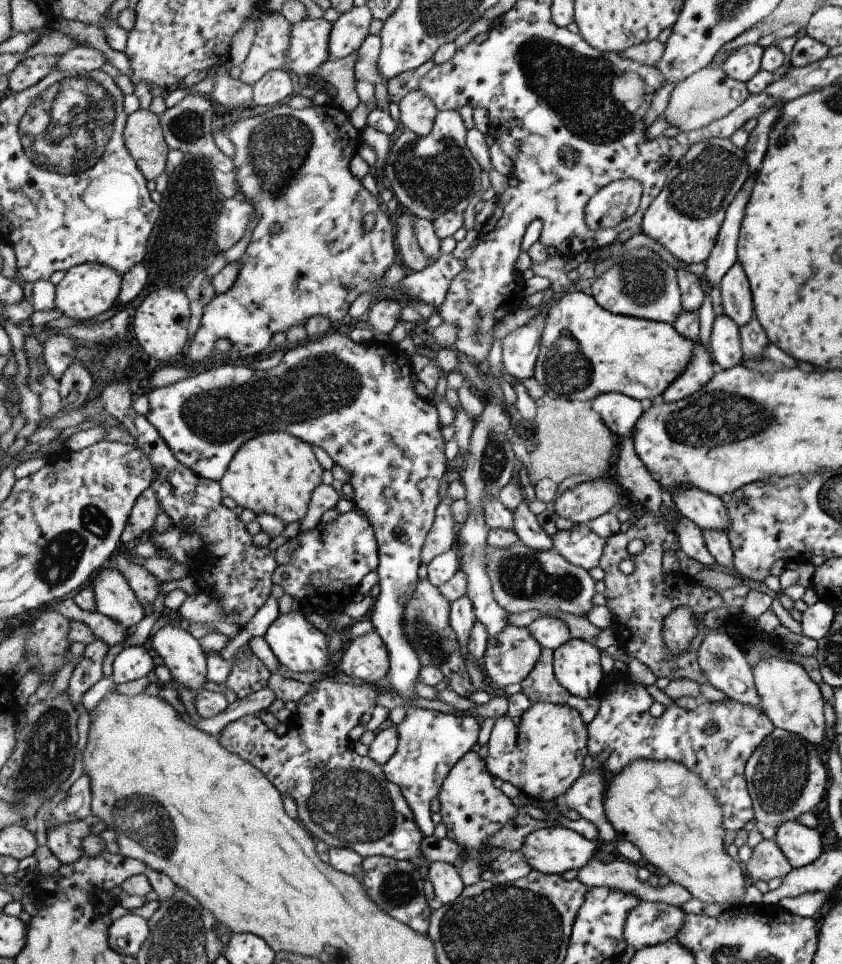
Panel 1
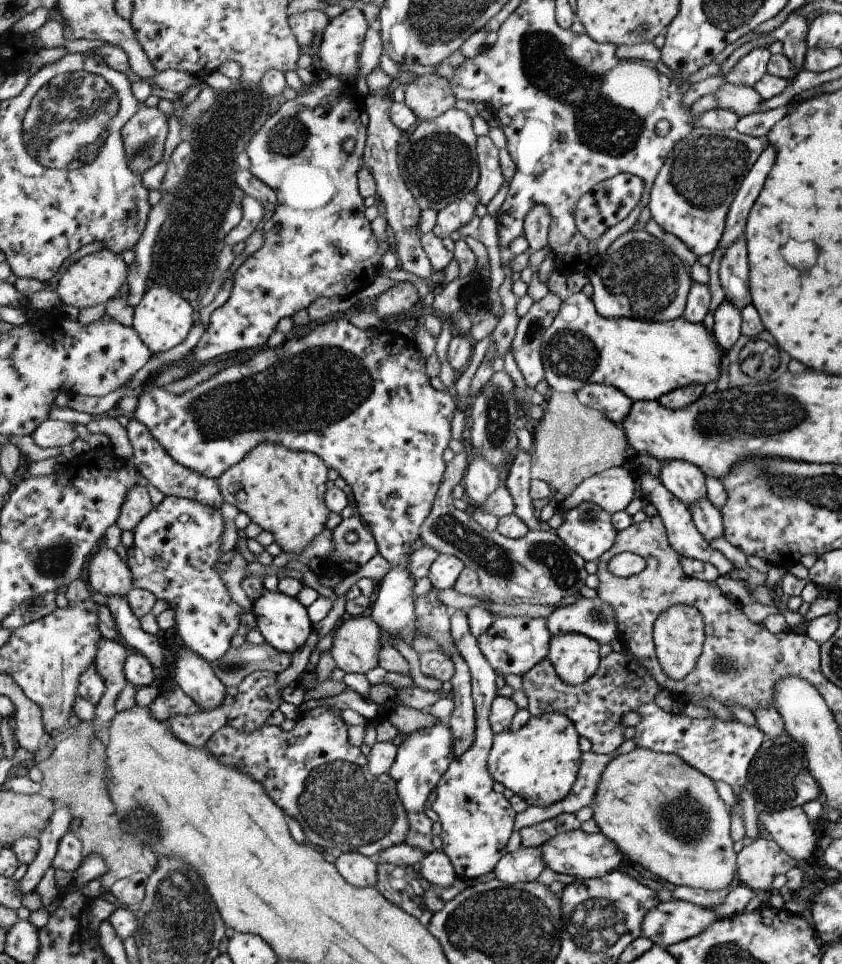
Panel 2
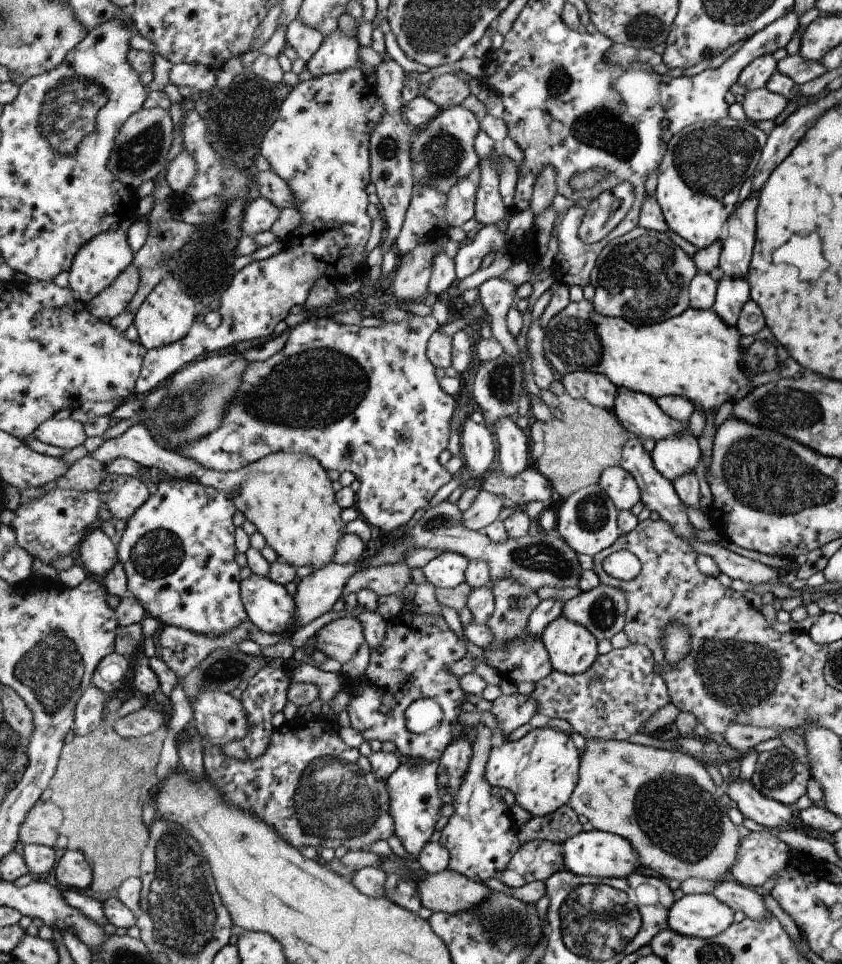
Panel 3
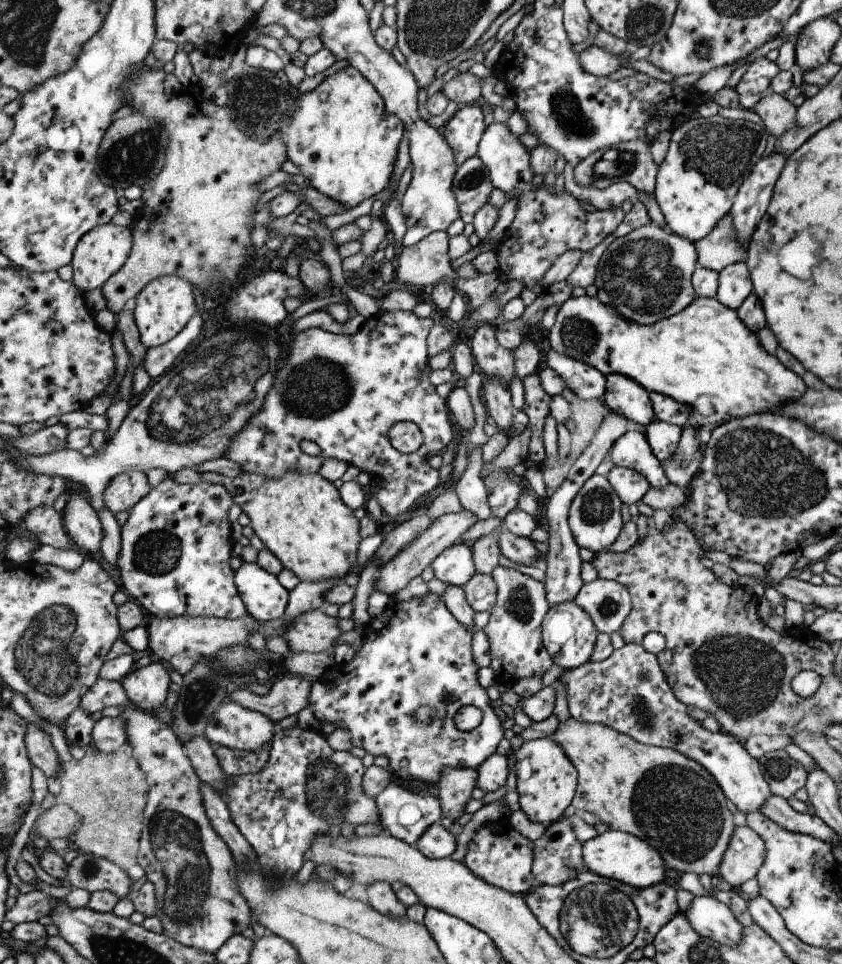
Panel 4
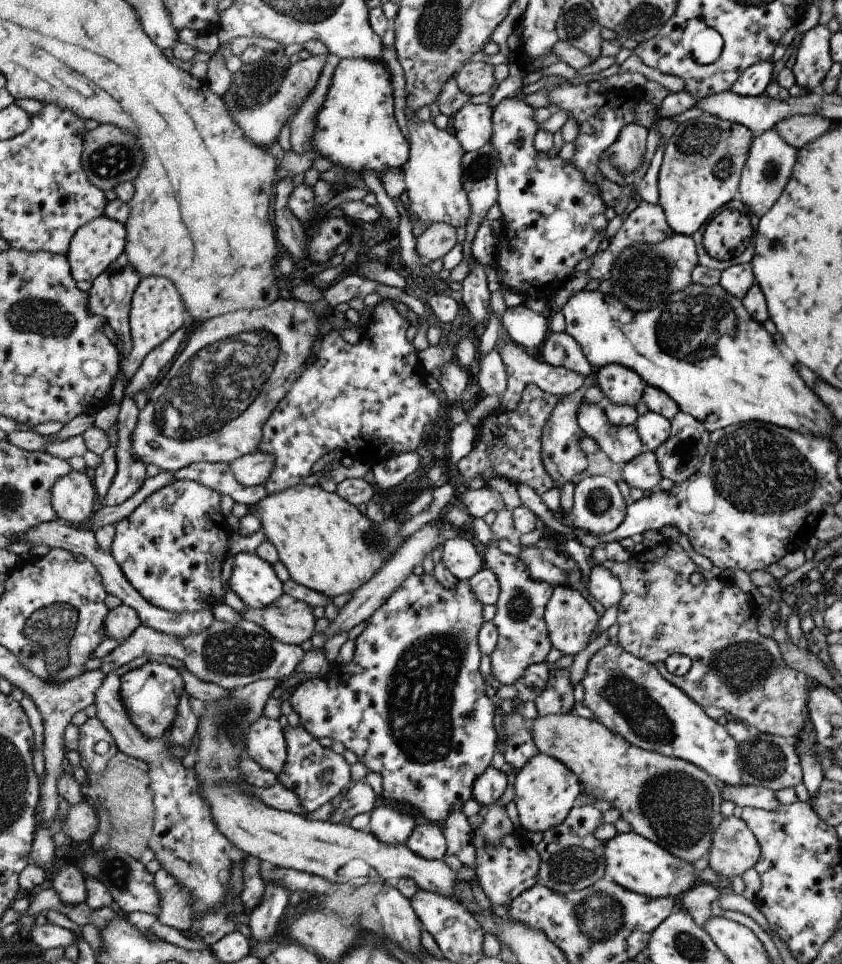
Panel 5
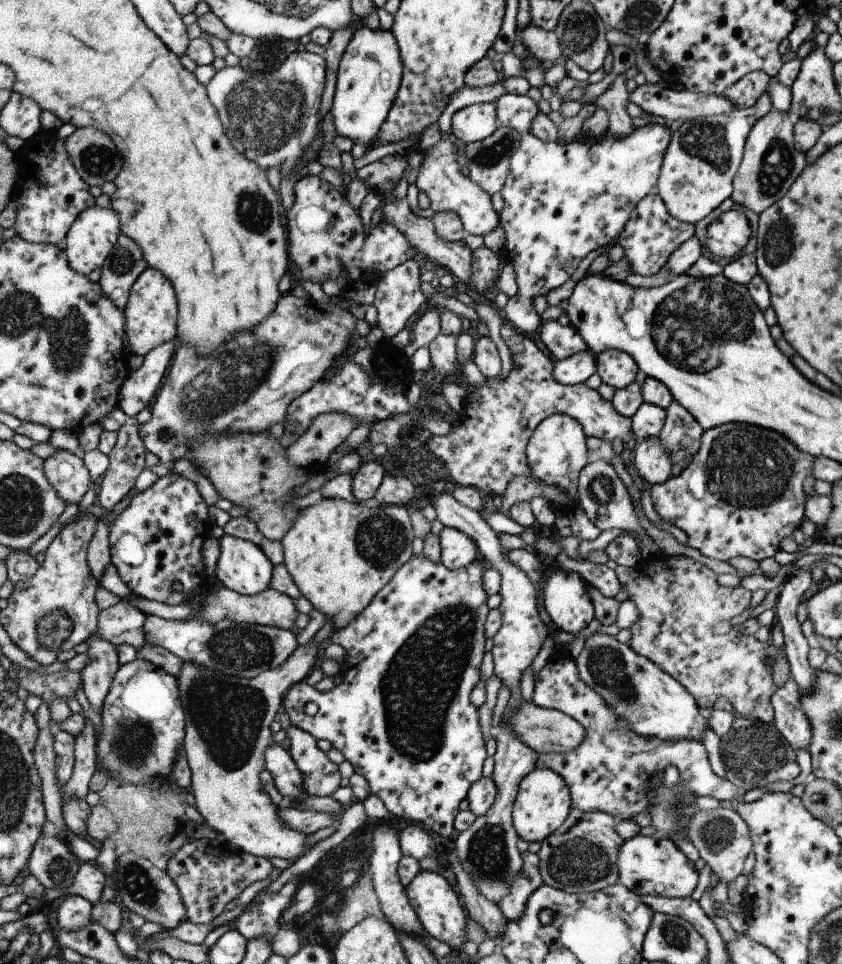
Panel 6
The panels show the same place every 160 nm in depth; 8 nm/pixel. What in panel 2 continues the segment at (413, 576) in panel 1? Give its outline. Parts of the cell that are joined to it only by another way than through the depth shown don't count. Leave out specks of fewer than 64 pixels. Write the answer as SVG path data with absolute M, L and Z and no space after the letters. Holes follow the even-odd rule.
M332 320L324 321L315 327L315 329L306 336L301 338L291 338L276 348L266 348L259 352L250 360L246 360L239 364L234 364L226 369L219 371L205 382L200 382L197 386L182 392L174 394L163 390L163 388L155 388L153 392L147 392L143 396L138 397L139 406L135 410L135 414L129 415L131 418L141 420L149 428L149 432L155 436L156 440L161 442L161 446L171 454L176 462L182 466L195 470L204 476L219 479L227 470L236 466L259 444L265 442L275 442L275 444L285 444L291 450L308 451L320 455L329 469L338 471L340 477L349 485L353 491L359 515L363 519L368 529L372 531L376 539L380 555L391 564L391 568L386 576L379 583L379 592L377 593L370 617L379 624L384 634L401 638L407 646L412 648L413 636L418 630L418 618L416 612L415 599L415 576L409 572L409 564L411 564L412 552L409 554L409 547L415 540L421 539L421 526L425 524L425 520L429 518L429 514L433 511L433 506L437 500L437 494L440 493L441 484L444 482L447 464L443 460L443 452L449 448L451 442L451 422L455 418L457 411L457 402L451 396L451 391L439 392L433 388L431 378L427 374L428 360L419 354L419 350L415 348L412 340L401 336L399 332L385 330L384 328L371 328L371 330L362 330L354 326L350 320Z

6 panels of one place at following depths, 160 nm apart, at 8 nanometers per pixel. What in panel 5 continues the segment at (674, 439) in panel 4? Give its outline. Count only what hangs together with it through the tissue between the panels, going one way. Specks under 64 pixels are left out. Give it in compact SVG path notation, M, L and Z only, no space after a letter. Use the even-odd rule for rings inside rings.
M653 411L639 415L634 425L644 448L649 451L654 452L658 444L670 435L670 421Z

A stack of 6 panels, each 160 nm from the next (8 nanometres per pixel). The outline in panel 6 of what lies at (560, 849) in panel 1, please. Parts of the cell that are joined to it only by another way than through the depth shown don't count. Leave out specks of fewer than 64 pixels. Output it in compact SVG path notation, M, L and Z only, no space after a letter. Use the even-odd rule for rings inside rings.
M637 834L622 843L617 853L617 883L638 896L663 895L689 898L697 886L697 871L683 852L665 837L648 837Z

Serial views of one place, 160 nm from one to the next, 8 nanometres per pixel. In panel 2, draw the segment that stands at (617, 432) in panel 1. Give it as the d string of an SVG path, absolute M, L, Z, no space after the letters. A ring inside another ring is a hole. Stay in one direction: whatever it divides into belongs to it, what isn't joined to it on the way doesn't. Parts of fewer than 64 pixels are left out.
M586 384L585 387L577 390L574 394L580 404L601 412L604 418L618 425L629 414L629 408L633 404L633 401L609 385Z

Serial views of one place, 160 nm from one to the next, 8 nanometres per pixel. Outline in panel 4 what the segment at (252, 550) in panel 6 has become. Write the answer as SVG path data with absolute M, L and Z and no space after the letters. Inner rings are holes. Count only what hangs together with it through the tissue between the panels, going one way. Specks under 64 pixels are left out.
M257 561L244 562L236 572L236 586L250 616L264 624L284 617L291 595L277 575L270 574Z

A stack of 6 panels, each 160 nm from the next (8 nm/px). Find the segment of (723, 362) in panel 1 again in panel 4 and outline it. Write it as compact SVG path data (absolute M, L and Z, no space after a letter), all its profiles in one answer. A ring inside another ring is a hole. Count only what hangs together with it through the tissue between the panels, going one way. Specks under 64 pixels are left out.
M743 261L723 268L718 274L715 300L729 310L737 310L741 302L752 293L749 272Z

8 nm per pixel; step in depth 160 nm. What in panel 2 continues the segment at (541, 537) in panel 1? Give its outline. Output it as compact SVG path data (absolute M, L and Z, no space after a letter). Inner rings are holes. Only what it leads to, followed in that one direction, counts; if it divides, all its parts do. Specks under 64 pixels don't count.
M518 450L513 464L510 464L506 486L515 500L514 514L523 520L530 530L543 530L546 525L535 516L533 496L531 496L531 450Z

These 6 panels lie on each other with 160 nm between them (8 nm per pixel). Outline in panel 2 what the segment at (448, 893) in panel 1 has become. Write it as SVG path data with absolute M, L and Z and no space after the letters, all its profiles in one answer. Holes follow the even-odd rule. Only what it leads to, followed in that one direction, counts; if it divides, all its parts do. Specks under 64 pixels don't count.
M444 851L429 853L420 863L419 875L435 886L451 886L459 877L453 862Z

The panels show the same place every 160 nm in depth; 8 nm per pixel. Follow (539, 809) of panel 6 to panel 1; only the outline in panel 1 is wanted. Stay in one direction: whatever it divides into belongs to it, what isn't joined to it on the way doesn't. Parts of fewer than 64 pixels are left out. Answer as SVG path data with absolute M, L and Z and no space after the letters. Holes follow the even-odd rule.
M539 702L523 714L521 721L513 721L508 713L495 721L487 744L489 755L485 759L487 769L493 777L511 783L528 798L549 802L563 795L581 776L583 758L587 756L587 750L585 750L585 724L577 710L566 705Z

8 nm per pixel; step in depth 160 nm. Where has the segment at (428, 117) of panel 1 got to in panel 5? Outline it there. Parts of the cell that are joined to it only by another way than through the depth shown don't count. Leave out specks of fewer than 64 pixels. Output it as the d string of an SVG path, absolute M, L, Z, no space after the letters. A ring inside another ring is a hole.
M469 61L463 65L457 76L458 85L470 95L492 92L495 82L495 68L487 62Z

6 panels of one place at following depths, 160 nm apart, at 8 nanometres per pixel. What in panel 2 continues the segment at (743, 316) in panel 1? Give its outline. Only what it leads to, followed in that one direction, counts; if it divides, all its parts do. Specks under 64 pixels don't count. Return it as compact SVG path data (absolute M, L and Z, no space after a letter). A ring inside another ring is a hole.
M740 236L737 242L731 242L723 252L719 264L719 283L729 300L737 310L743 310L750 304L748 286L748 264L745 240Z

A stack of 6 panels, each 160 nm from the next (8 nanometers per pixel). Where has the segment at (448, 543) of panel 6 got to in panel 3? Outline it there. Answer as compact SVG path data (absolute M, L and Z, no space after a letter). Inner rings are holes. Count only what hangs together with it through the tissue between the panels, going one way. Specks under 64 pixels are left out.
M446 552L433 558L422 569L427 581L436 588L457 588L466 583L469 560L463 554Z

